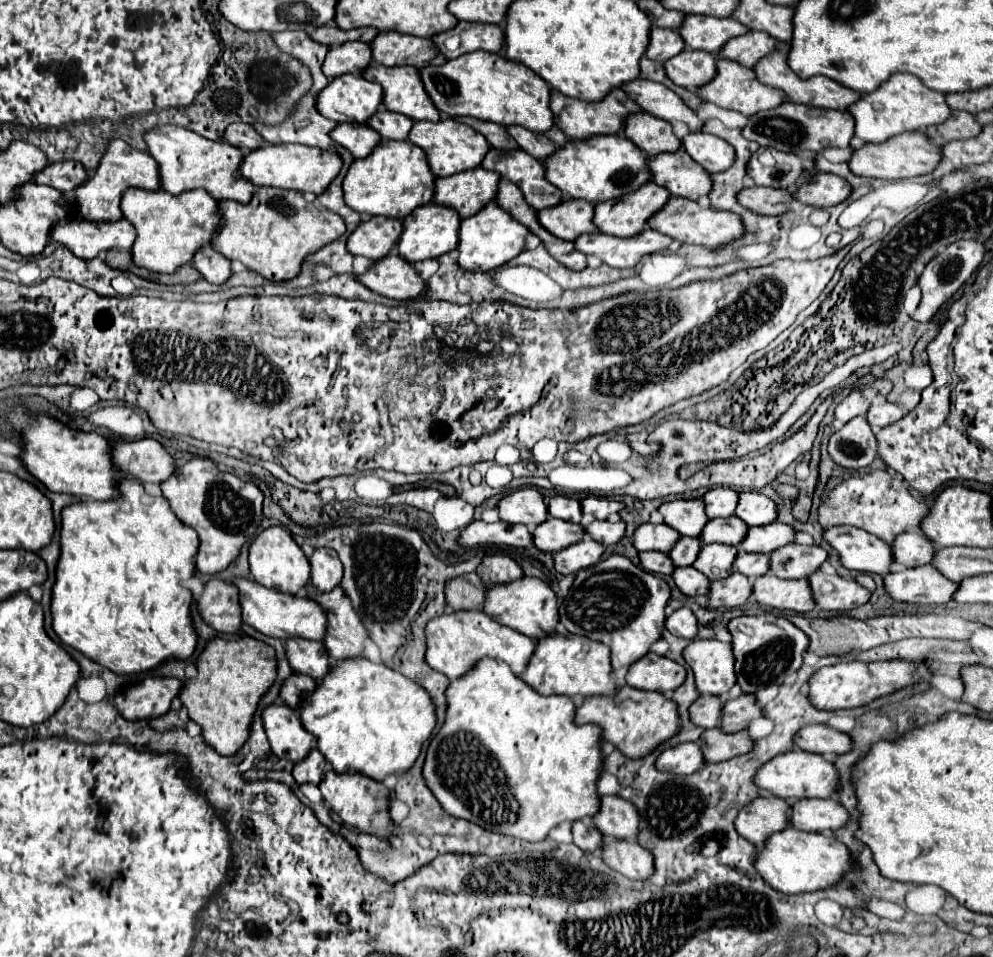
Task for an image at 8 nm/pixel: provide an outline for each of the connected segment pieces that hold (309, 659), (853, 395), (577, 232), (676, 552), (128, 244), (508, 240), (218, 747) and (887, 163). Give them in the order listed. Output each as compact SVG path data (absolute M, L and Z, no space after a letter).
M288 638L284 642L284 648L286 648L286 658L290 662L290 668L298 674L308 674L316 682L324 678L324 674L330 668L328 654L322 642L314 642L306 638Z
M864 388L864 390L852 390L838 406L836 406L836 414L834 414L834 428L840 430L846 422L850 422L856 416L864 416L870 408L872 398L878 392L872 388Z
M564 198L564 206L556 206L556 210L540 210L540 224L554 236L574 242L582 234L598 234L600 230L594 226L594 204L592 202L576 202L572 198Z
M680 538L680 542L676 542L676 546L670 550L670 558L674 562L674 566L692 566L700 554L702 542L696 538Z
M72 218L54 226L52 240L64 244L82 260L92 260L112 248L130 250L136 240L136 228L128 220L120 222L84 222Z
M496 202L488 204L480 214L474 214L472 218L462 220L460 224L460 244L458 244L458 262L464 266L464 270L476 270L476 272L490 272L504 264L508 264L512 258L516 258L526 244L526 236L530 230L514 220L504 208L500 208Z
M216 636L196 660L198 674L184 680L180 700L188 708L190 720L202 728L202 738L222 756L236 754L248 740L252 716L258 700L276 678L274 648L250 636Z
M904 132L904 134L898 134L896 138L890 138L890 142L884 142L884 144L866 144L864 148L852 154L852 160L848 164L850 164L850 170L860 176L882 178L882 180L902 180L902 178L914 178L914 176L934 172L940 160L942 160L942 148L936 146L926 134Z

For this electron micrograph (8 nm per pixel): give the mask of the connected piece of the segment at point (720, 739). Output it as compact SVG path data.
M710 728L704 730L704 734L700 736L700 748L706 762L722 762L752 750L752 740L746 730L740 730L736 734L724 734L722 730Z

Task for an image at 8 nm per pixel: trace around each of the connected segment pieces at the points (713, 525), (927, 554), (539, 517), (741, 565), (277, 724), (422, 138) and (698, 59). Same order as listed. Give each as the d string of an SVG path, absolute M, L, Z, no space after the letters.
M738 516L716 518L716 520L710 520L708 526L704 526L704 534L700 536L700 540L704 544L720 542L720 544L740 546L746 534L748 534L748 524L742 522Z
M904 532L894 540L892 552L896 554L896 562L906 568L916 568L932 562L936 546L922 532Z
M524 488L506 494L500 500L498 510L500 520L510 524L524 524L528 528L534 528L548 518L548 506L536 488Z
M740 552L736 556L734 562L734 570L738 570L740 574L748 576L750 580L764 576L770 568L770 554L748 554L748 552Z
M284 702L268 704L262 710L262 724L272 752L278 758L298 762L312 748L314 740L300 726L300 712L292 710Z
M452 118L440 120L440 122L414 122L410 140L426 152L430 168L440 178L480 166L480 162L484 160L484 156L490 150L488 140L480 132L476 132L470 126L466 126L458 120L452 120Z
M684 50L684 54L664 64L666 74L686 90L698 90L716 78L716 58L712 54Z

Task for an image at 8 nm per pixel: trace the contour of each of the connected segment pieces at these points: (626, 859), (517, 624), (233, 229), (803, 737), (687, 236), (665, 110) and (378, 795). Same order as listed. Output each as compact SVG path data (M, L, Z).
M604 840L600 856L612 870L626 878L638 880L652 874L652 854L634 840Z
M520 578L506 584L486 584L486 600L484 612L494 618L498 624L510 626L530 638L542 638L544 634L552 634L558 624L558 604L552 588L540 578Z
M270 186L256 188L250 204L240 204L236 200L222 200L222 226L212 240L212 246L230 260L242 262L246 268L264 276L272 282L286 282L300 274L302 262L324 248L326 244L338 240L346 232L344 220L326 210L306 202L304 194L296 190L280 190Z
M810 724L796 732L794 746L814 754L844 754L848 752L848 746L852 746L852 740L848 734L824 724Z
M672 198L672 206L664 206L664 210L660 210L660 214L656 214L656 218L648 222L648 226L682 244L698 244L706 250L722 250L726 244L746 234L744 224L738 214L722 212L714 208L702 208L698 202L684 200L684 198Z
M632 80L628 84L622 86L624 92L634 98L644 112L662 118L666 122L684 122L688 124L690 132L700 132L704 122L696 116L696 112L692 108L688 108L682 98L678 94L674 94L670 88L666 88L660 82L652 82L652 80Z
M326 770L318 788L322 792L322 798L332 806L332 810L342 818L344 824L348 824L360 832L370 832L370 834L384 834L394 828L390 814L386 810L388 788L382 782L372 780L372 778L358 774L358 772L340 774L334 770Z

